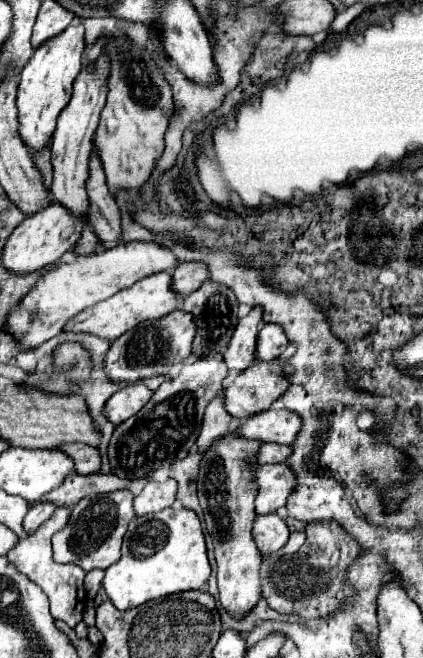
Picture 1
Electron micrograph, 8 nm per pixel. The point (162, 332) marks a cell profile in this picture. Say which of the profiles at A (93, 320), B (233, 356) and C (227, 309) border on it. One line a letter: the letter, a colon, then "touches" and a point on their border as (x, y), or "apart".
A: touches (144, 321)
B: apart
C: touches (195, 328)

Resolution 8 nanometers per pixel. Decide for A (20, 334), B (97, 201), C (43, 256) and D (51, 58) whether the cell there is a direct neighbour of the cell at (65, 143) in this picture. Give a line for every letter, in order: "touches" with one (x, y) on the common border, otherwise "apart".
A: touches (87, 254)
B: touches (89, 203)
C: touches (74, 216)
D: touches (67, 102)

